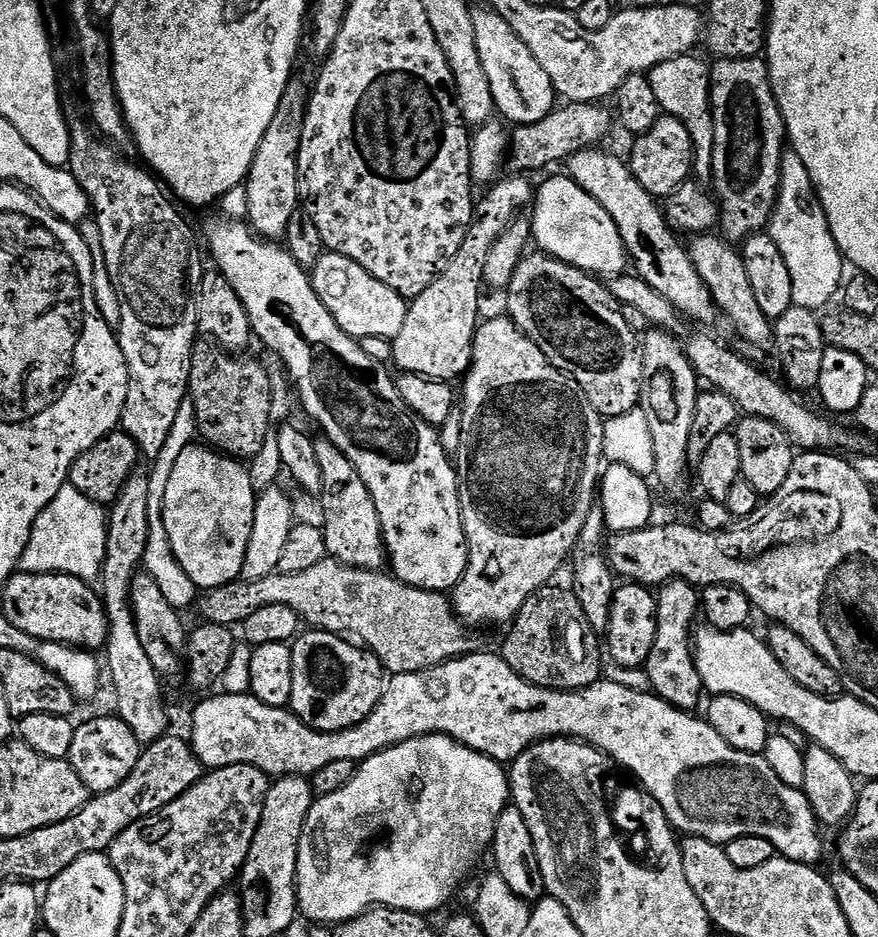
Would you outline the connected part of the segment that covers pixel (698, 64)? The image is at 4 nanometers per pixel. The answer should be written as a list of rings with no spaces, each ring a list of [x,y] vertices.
[[[696,54],[670,58],[670,62],[662,62],[647,73],[650,86],[654,86],[654,94],[660,103],[660,111],[665,116],[678,118],[690,130],[692,135],[692,170],[695,179],[708,182],[712,179],[712,155],[714,154],[714,118],[712,117],[712,73],[709,65],[703,64]]]

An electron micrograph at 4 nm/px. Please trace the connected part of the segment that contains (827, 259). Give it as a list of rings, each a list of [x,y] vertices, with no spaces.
[[[791,150],[784,153],[784,165],[780,171],[780,189],[766,231],[774,238],[774,242],[778,242],[782,258],[786,258],[786,267],[790,270],[790,282],[794,282],[793,305],[797,309],[827,309],[827,304],[835,296],[837,299],[841,291],[842,281],[846,276],[846,271],[844,272],[846,261],[840,254],[840,247],[834,242],[834,234],[830,230],[826,210],[822,210],[822,202],[810,178],[810,170],[806,170],[802,158],[798,158],[798,154]]]

